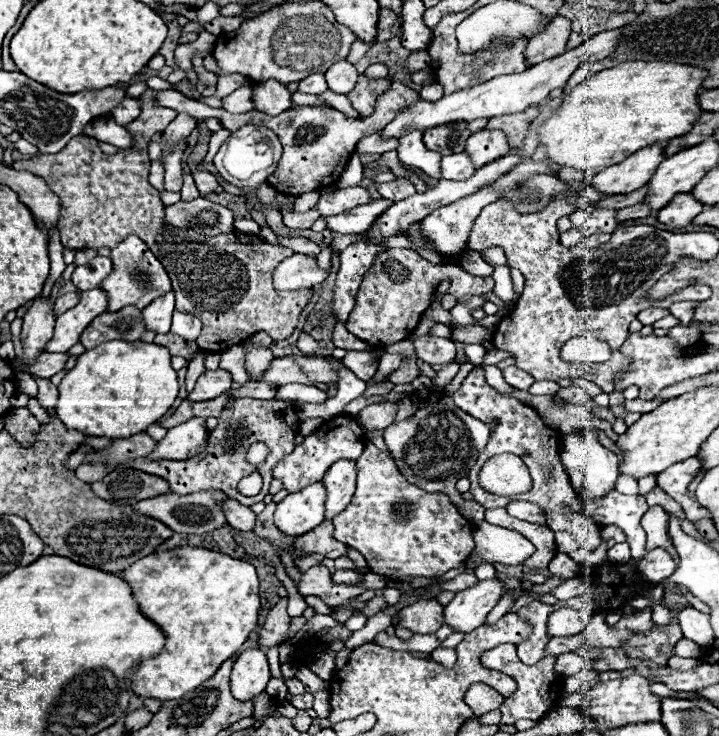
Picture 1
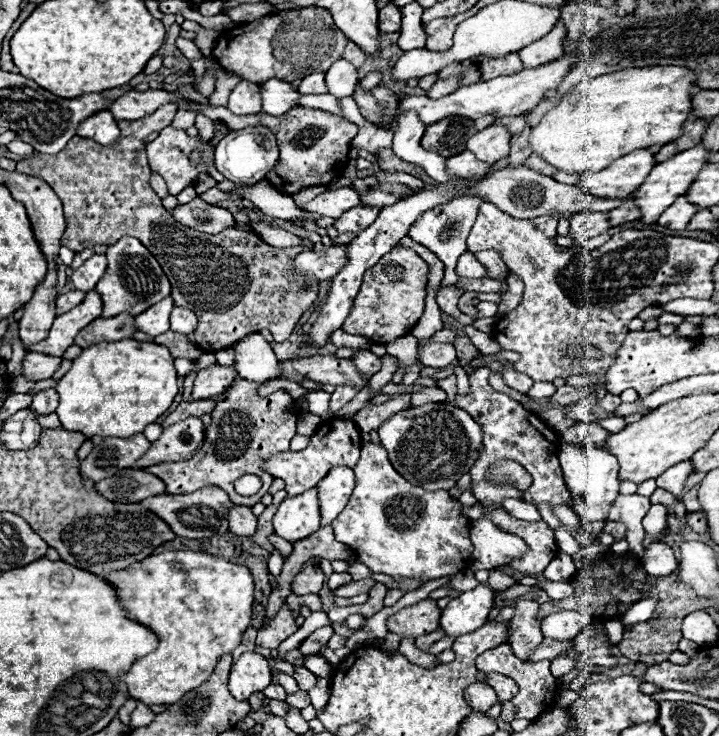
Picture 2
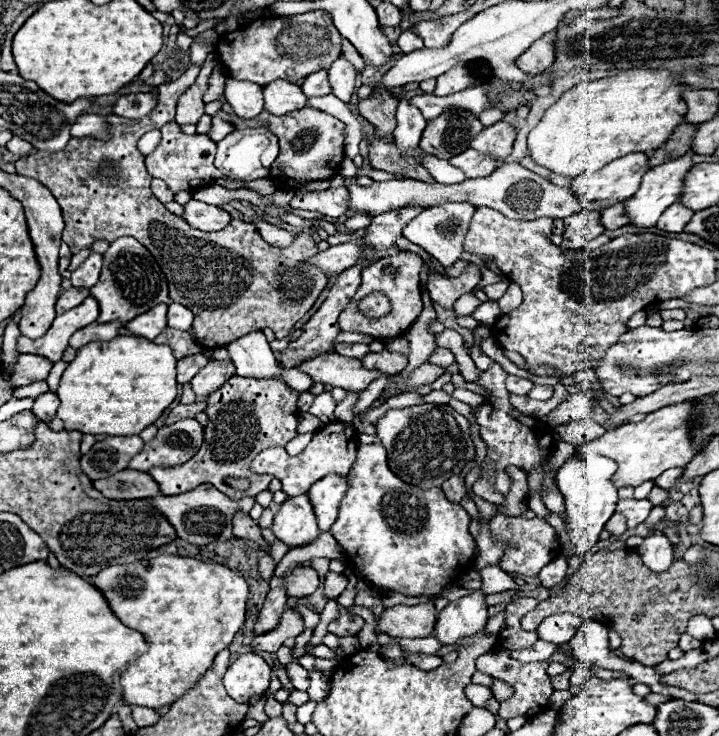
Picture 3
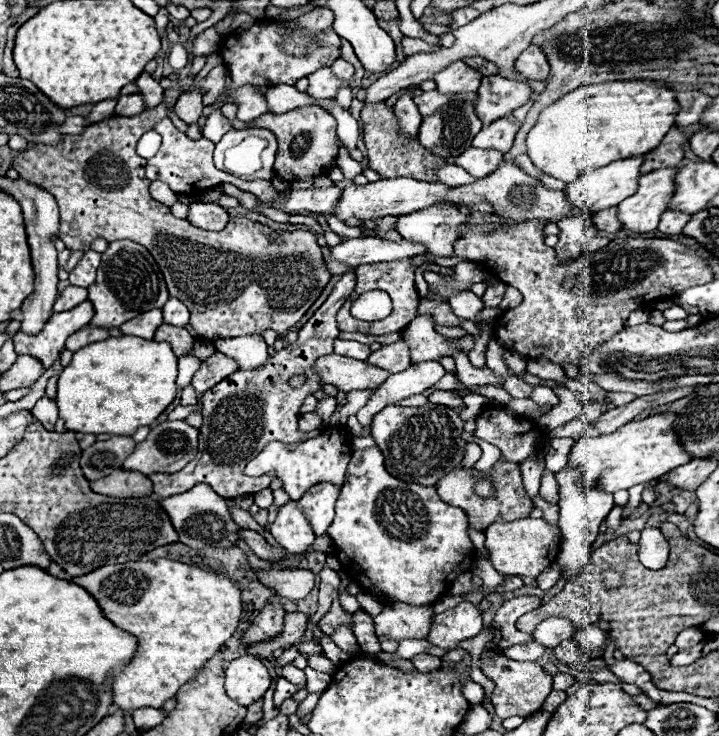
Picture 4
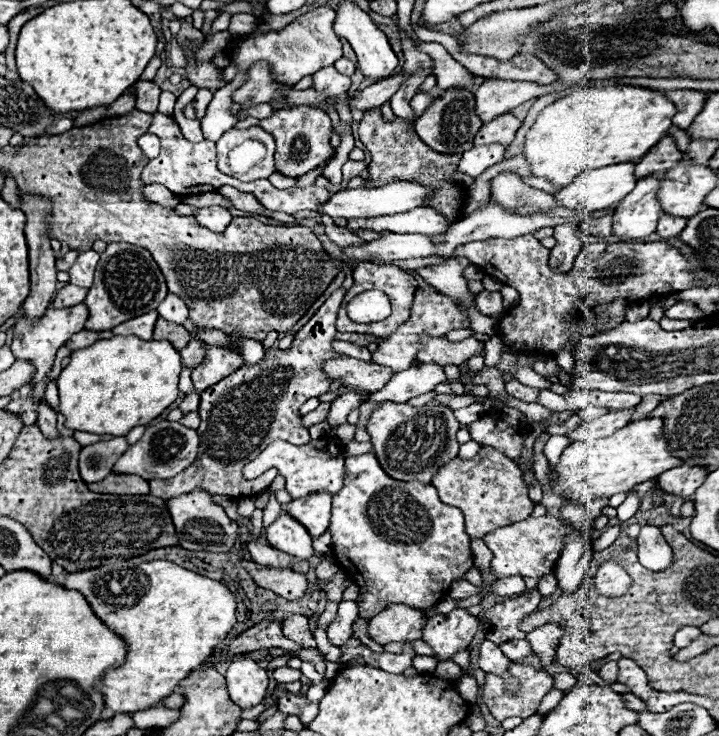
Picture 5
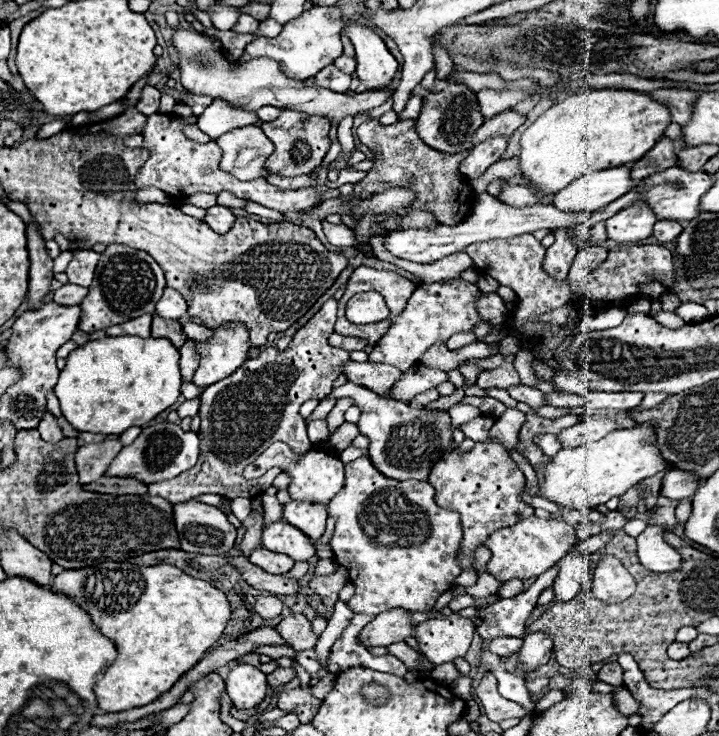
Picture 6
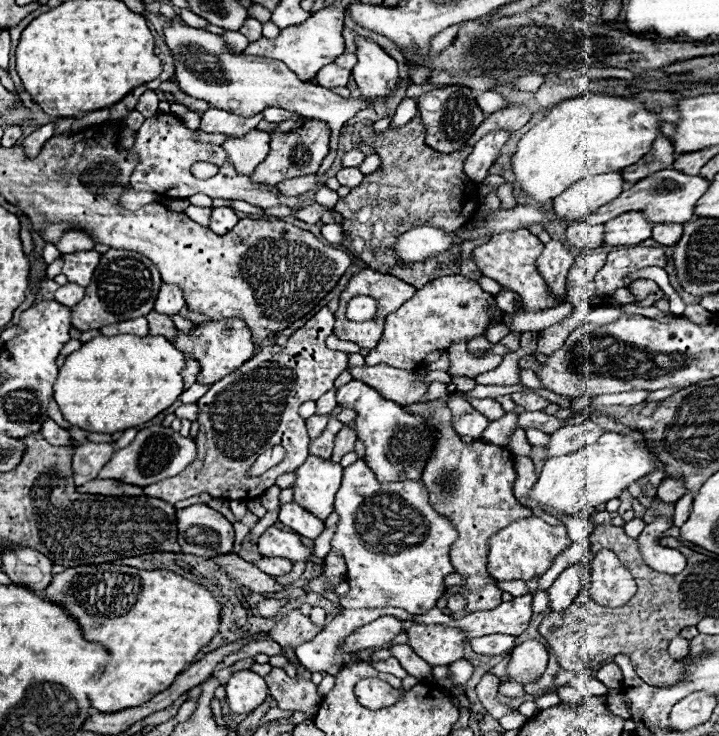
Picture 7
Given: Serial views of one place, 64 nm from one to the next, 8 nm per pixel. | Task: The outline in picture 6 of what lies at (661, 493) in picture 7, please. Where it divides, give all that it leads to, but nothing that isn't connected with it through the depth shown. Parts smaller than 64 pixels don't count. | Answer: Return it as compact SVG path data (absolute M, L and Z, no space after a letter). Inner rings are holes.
M668 470L662 478L662 496L670 500L690 498L698 486L700 486L700 480L692 472Z

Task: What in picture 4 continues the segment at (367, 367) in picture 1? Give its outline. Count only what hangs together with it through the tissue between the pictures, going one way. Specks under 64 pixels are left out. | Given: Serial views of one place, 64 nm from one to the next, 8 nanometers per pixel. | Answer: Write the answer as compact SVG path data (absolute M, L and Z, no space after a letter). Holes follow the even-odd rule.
M400 338L398 342L390 344L390 346L382 346L380 350L372 352L366 362L374 364L378 368L386 368L392 374L402 372L402 370L406 370L410 366L410 348L408 348L408 342L404 338Z

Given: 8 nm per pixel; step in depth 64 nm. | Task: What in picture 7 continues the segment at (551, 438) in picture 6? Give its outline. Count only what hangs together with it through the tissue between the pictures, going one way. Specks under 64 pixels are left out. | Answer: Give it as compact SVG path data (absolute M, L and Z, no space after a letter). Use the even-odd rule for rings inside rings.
M528 430L526 438L534 446L548 446L548 442L550 442L550 436L544 434L544 432L540 432L540 430Z

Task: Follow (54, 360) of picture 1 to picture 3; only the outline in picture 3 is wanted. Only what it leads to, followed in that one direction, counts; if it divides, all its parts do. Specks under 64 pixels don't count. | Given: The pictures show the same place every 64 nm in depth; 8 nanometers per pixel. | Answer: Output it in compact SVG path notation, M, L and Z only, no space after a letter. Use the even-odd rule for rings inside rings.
M20 354L18 358L18 364L12 372L12 376L8 378L8 382L18 388L18 386L28 386L32 382L40 382L40 380L46 380L50 370L52 370L54 362L42 358L42 356L36 356L36 354Z

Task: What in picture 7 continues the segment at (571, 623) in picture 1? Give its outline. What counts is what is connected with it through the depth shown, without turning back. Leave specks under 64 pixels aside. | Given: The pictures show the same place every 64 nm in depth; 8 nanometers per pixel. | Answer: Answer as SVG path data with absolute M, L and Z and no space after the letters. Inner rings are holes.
M532 638L518 644L518 648L512 650L512 660L508 664L506 676L520 684L536 682L542 676L546 664L548 664L548 648L540 640Z

